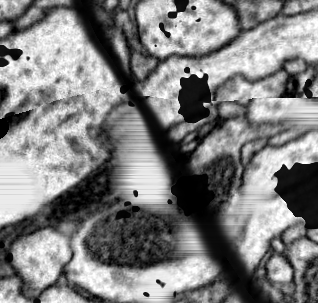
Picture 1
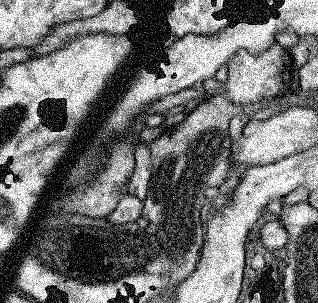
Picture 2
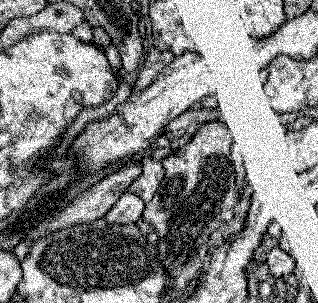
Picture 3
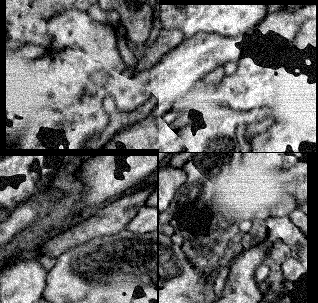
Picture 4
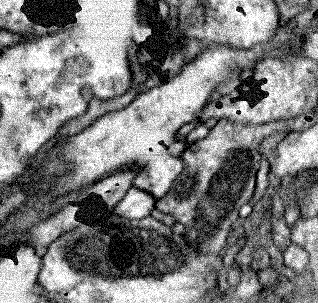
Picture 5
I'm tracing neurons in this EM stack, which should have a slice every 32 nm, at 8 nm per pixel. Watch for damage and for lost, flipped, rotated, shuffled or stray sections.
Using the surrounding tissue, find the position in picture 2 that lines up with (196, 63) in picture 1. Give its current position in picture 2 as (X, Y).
(209, 40)

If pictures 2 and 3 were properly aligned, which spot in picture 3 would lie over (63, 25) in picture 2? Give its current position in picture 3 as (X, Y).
(10, 20)

